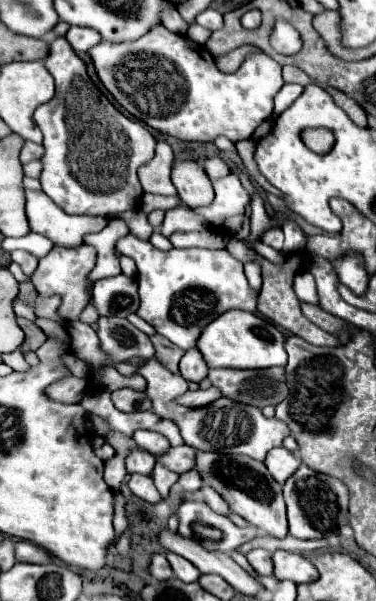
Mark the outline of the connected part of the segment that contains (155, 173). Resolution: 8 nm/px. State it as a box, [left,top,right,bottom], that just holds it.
[138,142,176,196]

